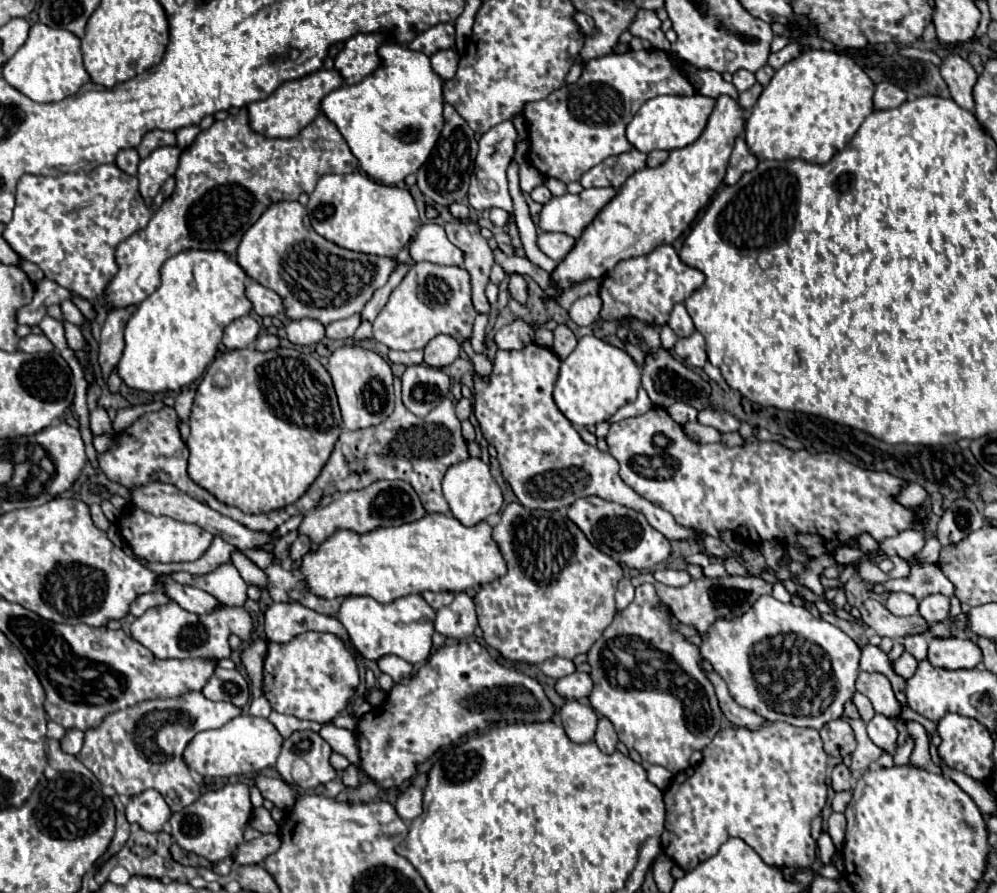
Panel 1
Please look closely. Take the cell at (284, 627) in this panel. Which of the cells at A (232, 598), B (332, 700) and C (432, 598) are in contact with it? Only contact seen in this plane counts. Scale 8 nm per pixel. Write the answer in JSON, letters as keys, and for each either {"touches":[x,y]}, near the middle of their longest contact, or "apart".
{"A":"apart","B":{"touches":[317,631]},"C":"apart"}

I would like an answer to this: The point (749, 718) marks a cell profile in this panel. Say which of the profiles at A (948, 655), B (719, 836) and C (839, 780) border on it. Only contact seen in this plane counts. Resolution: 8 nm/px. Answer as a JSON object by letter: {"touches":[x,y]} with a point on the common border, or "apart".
{"A":"apart","B":{"touches":[747,727]},"C":"apart"}

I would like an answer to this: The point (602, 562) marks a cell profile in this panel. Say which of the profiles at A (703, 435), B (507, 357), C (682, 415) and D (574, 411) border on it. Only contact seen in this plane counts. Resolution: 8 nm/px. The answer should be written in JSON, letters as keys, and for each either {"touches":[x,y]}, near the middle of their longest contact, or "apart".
{"A":"apart","B":{"touches":[539,508]},"C":"apart","D":"apart"}

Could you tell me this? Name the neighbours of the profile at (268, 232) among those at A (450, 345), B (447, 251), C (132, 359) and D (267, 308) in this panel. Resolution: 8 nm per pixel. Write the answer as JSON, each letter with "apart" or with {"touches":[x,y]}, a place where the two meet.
{"A":"apart","B":{"touches":[409,251]},"C":{"touches":[242,267]},"D":{"touches":[271,289]}}

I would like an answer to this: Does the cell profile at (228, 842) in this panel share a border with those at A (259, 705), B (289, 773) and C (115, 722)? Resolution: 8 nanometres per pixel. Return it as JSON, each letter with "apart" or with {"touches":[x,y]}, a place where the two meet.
{"A":"apart","B":"apart","C":{"touches":[188,805]}}

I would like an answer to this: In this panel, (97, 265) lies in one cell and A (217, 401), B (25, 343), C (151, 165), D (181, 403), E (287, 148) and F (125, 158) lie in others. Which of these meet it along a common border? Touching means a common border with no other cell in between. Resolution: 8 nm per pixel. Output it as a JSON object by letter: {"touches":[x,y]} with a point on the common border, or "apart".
{"A":"apart","B":"apart","C":{"touches":[138,188]},"D":"apart","E":{"touches":[117,246]},"F":{"touches":[123,171]}}

